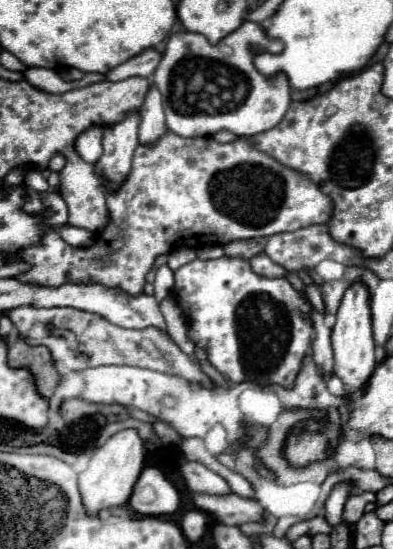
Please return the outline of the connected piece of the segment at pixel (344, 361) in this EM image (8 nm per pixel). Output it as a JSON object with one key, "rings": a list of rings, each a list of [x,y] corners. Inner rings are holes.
{"rings":[[[354,282],[344,292],[344,298],[340,302],[336,324],[332,328],[332,348],[334,348],[334,374],[342,378],[346,386],[346,396],[360,390],[370,378],[370,374],[376,368],[376,344],[372,336],[372,310],[370,310],[370,296],[364,282]]]}

